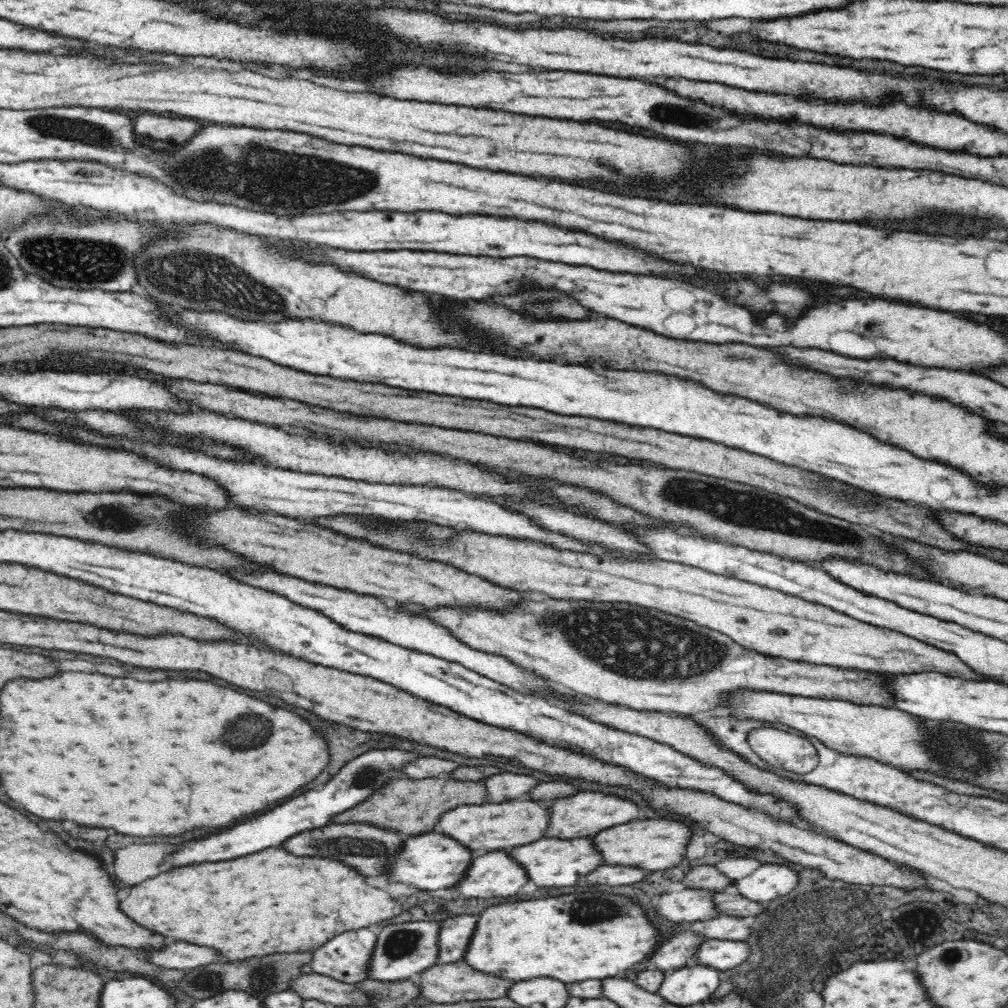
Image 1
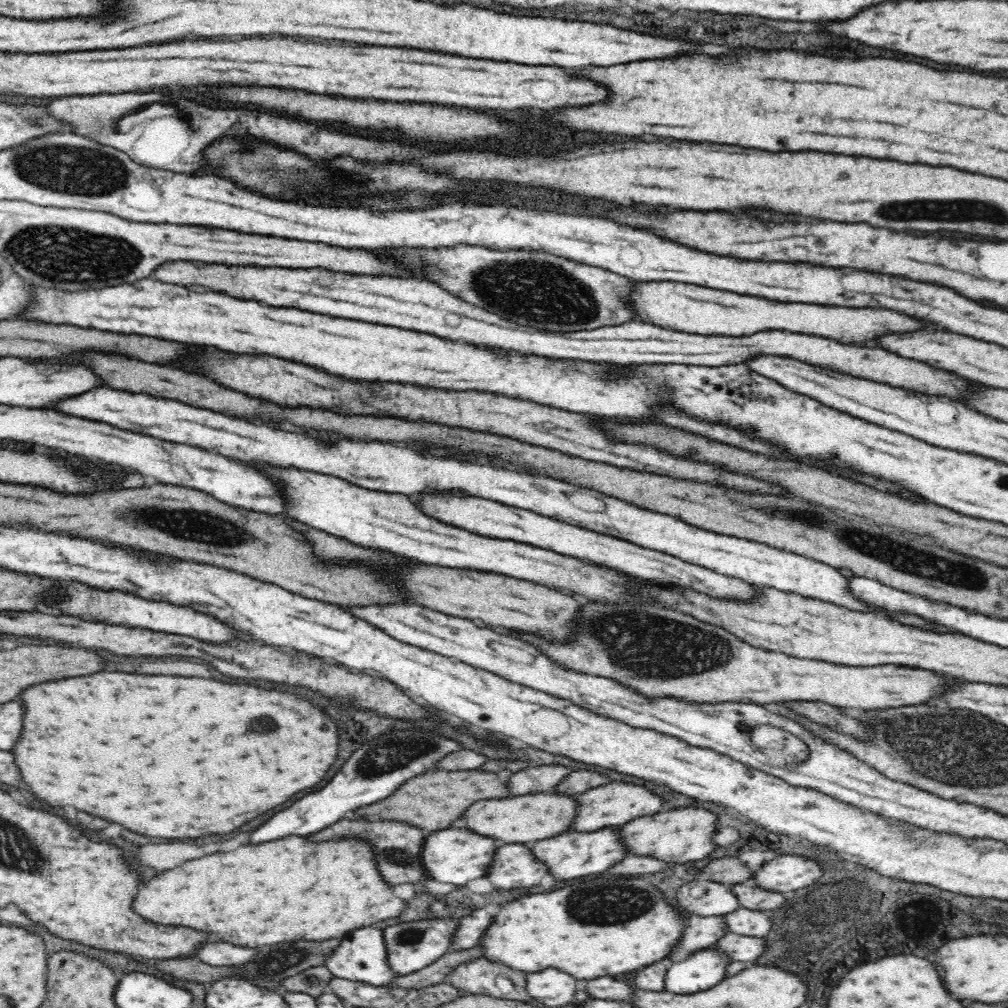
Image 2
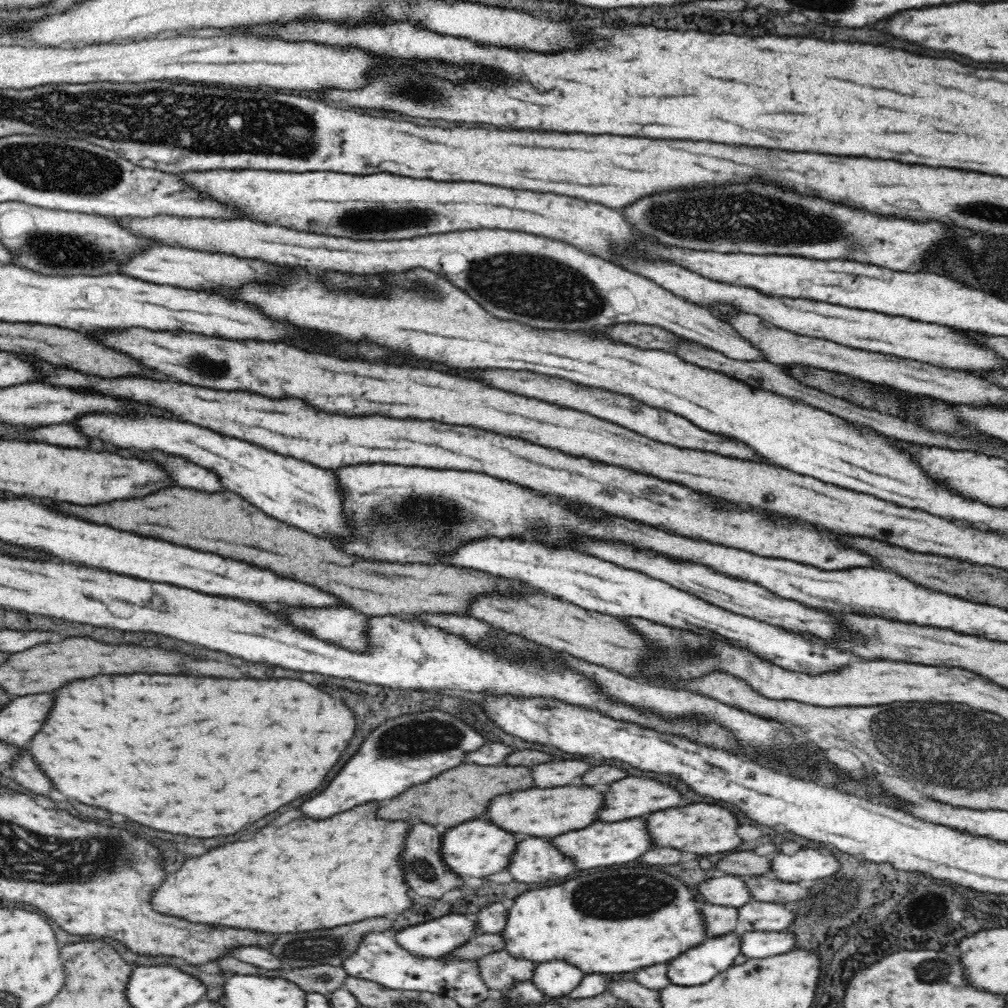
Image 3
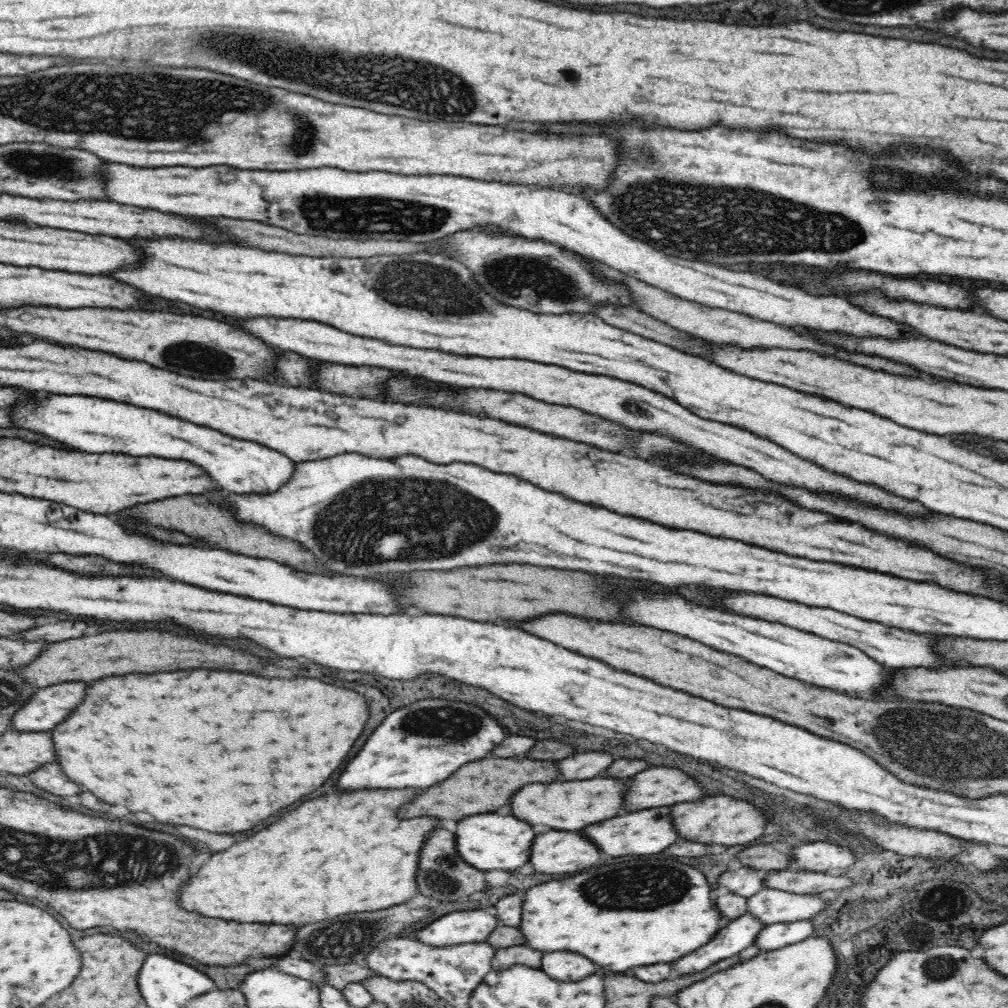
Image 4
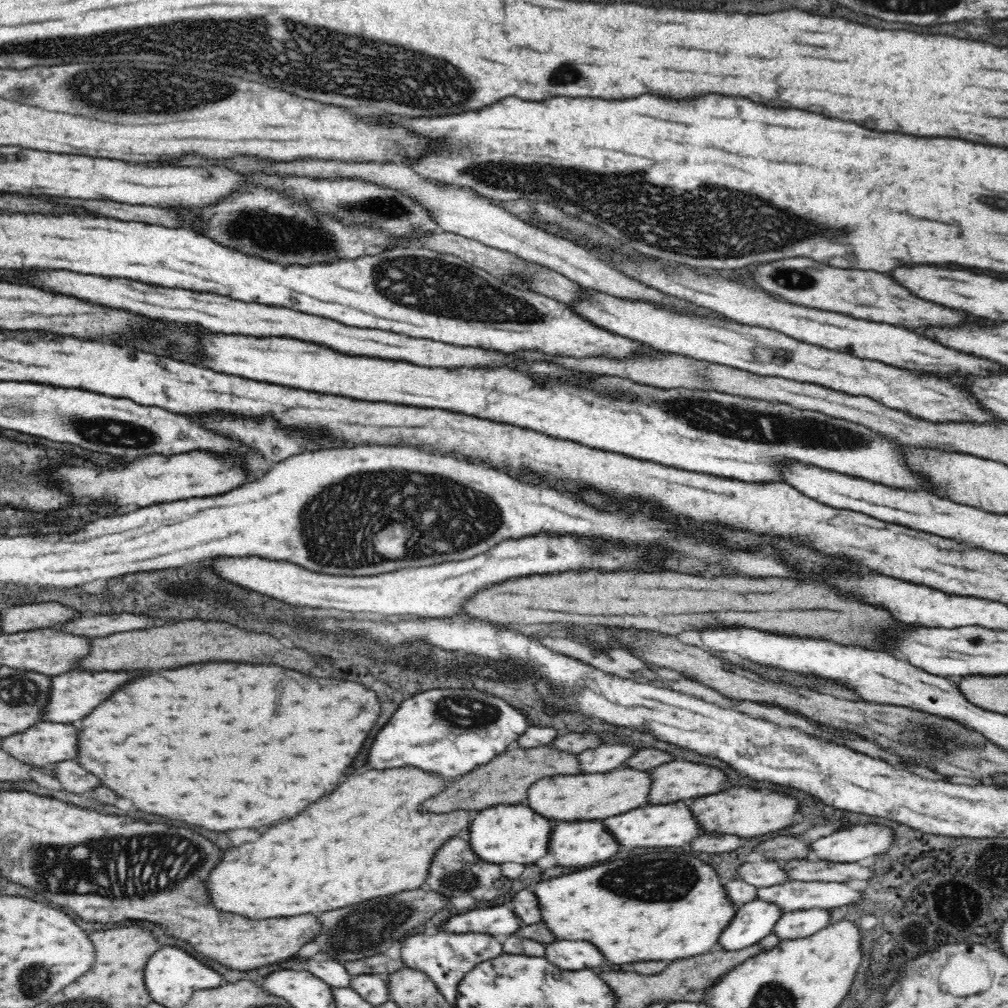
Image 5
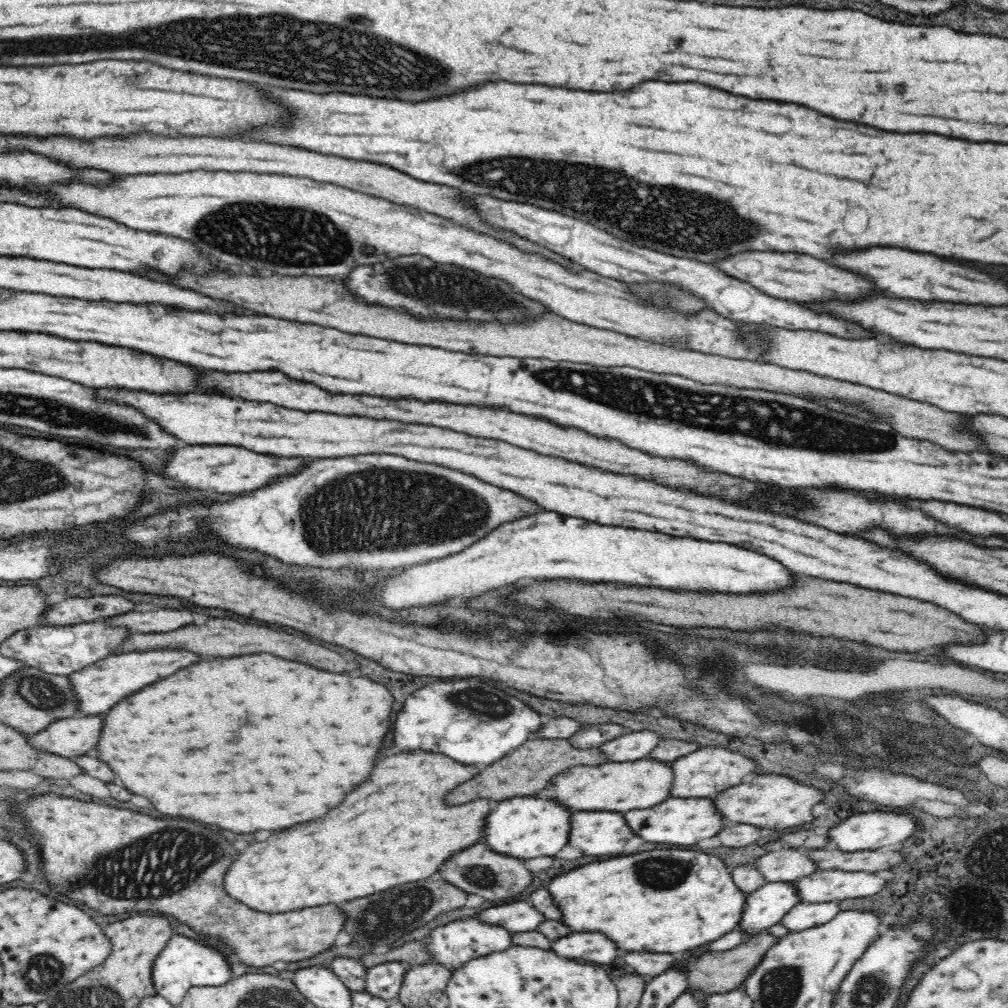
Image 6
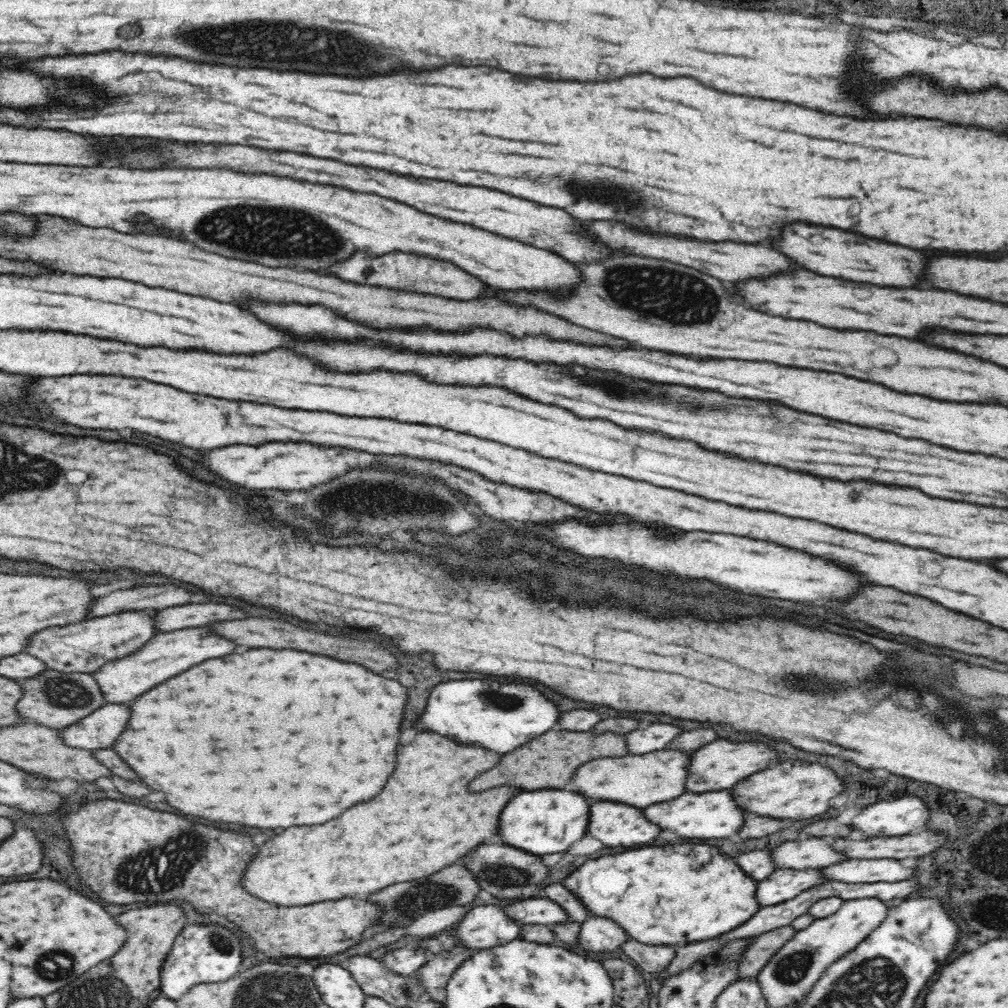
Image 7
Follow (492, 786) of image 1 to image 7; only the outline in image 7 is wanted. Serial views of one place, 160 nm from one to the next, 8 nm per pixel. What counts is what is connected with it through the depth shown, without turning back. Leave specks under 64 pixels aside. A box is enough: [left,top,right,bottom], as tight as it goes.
[626,723,680,755]

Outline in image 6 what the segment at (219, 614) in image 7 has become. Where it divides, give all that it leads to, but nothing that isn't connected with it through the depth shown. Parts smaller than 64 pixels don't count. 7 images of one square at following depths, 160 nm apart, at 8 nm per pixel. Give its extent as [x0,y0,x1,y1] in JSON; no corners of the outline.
[104,610,194,632]

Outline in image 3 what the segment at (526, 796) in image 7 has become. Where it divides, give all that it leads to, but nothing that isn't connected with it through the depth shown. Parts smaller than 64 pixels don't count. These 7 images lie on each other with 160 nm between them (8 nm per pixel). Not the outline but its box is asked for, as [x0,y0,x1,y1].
[442,820,516,878]

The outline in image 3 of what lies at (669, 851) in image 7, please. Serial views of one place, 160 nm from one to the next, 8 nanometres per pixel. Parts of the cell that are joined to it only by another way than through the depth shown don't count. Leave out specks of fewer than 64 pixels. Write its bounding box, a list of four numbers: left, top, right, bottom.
[502,866,705,974]

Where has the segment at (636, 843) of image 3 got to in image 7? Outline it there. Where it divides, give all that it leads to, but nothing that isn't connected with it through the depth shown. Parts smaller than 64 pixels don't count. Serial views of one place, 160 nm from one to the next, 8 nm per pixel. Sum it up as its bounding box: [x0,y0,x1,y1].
[644,792,744,839]

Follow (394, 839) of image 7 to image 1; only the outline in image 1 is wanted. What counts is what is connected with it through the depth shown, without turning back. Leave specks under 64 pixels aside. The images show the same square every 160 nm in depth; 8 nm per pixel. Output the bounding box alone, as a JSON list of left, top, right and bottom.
[120,848,402,962]

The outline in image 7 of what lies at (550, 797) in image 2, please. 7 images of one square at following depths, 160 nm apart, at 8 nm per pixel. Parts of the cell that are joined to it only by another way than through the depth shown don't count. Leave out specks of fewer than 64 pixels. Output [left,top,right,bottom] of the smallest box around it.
[564,748,690,808]

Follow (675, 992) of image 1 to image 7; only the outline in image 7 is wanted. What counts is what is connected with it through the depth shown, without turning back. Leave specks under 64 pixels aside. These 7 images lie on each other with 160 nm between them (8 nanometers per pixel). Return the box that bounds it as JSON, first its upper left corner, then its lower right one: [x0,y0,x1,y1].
[757,869,823,908]

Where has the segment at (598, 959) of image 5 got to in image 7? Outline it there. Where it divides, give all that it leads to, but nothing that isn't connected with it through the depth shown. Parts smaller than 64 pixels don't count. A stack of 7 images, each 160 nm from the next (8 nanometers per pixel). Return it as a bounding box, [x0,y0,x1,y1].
[571,916,628,957]

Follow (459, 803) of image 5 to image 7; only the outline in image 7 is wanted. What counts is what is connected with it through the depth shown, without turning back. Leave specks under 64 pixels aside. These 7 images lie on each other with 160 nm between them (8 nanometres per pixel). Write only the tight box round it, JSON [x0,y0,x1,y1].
[470,730,628,792]

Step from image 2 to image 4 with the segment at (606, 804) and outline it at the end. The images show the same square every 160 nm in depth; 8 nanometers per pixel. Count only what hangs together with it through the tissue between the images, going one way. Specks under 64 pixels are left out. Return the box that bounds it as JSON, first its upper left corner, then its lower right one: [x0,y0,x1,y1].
[624,768,702,812]

